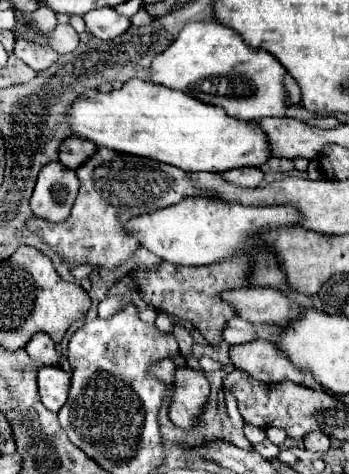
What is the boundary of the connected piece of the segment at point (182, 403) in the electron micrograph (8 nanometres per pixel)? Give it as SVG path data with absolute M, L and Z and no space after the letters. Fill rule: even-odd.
M184 365L176 367L172 387L174 391L170 401L170 419L182 429L192 429L210 395L208 379L202 371L194 371L188 365Z

